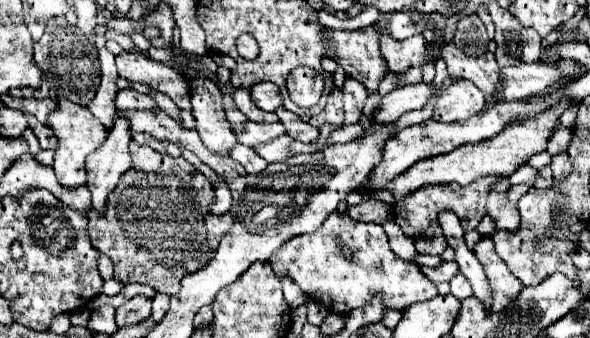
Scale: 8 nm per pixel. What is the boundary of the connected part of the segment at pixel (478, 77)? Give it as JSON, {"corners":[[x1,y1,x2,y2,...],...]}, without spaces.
{"corners":[[450,42,442,46,440,58,446,60,448,72,452,76,474,82,484,94,494,96,502,90,500,66,496,64,492,52,484,52,482,56,466,56,462,50,454,46,454,42]]}

